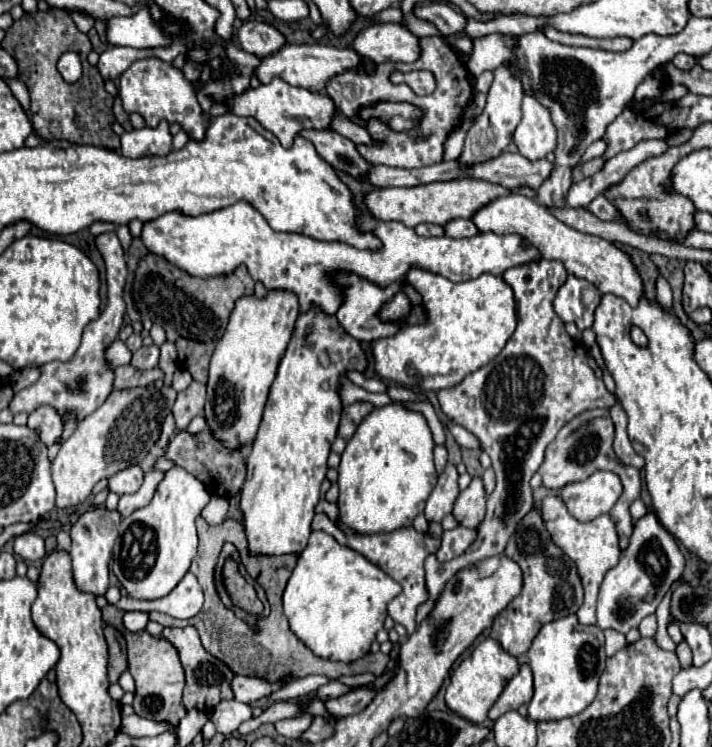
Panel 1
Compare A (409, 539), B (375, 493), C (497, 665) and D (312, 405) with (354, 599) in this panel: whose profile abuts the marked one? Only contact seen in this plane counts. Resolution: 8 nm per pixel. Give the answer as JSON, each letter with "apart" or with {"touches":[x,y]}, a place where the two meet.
{"A":{"touches":[368,560]},"B":"apart","C":"apart","D":{"touches":[306,543]}}

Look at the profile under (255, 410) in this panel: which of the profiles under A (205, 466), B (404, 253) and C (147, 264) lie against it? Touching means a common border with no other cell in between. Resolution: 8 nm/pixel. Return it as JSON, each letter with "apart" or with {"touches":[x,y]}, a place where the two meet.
{"A":{"touches":[221,440]},"B":{"touches":[292,292]},"C":{"touches":[223,333]}}

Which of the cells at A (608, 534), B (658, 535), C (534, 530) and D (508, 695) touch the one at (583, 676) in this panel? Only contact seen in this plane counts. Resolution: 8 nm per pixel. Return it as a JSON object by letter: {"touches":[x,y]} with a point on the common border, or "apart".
{"A":{"touches":[581,622]},"B":{"touches":[599,627]},"C":{"touches":[542,626]},"D":{"touches":[532,678]}}

